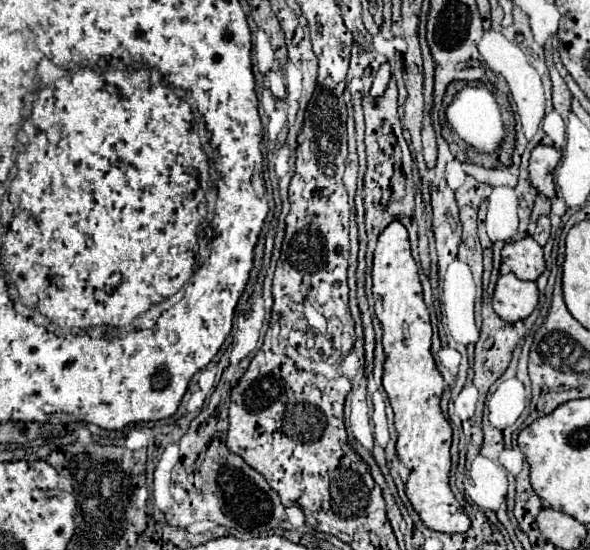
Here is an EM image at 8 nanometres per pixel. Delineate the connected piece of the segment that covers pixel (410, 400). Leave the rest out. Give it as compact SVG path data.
M390 223L378 237L374 251L374 303L376 317L382 323L382 345L386 353L384 389L394 409L394 427L398 433L396 451L404 465L410 467L406 495L424 525L442 533L466 533L470 519L450 491L450 441L452 429L440 411L444 379L432 357L432 325L430 311L424 305L418 267L410 253L408 231L402 223Z

